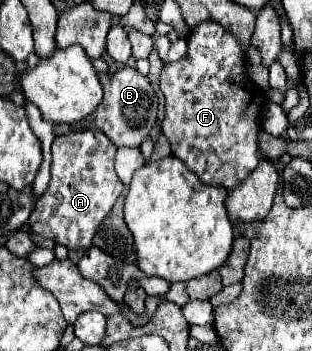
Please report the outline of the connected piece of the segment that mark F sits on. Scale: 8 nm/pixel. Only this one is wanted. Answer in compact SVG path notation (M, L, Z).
M207 19L193 27L187 47L187 55L161 73L161 91L165 95L161 131L169 139L173 155L195 171L201 181L235 189L267 159L257 141L259 117L267 103L265 91L247 75L245 47L221 23Z

